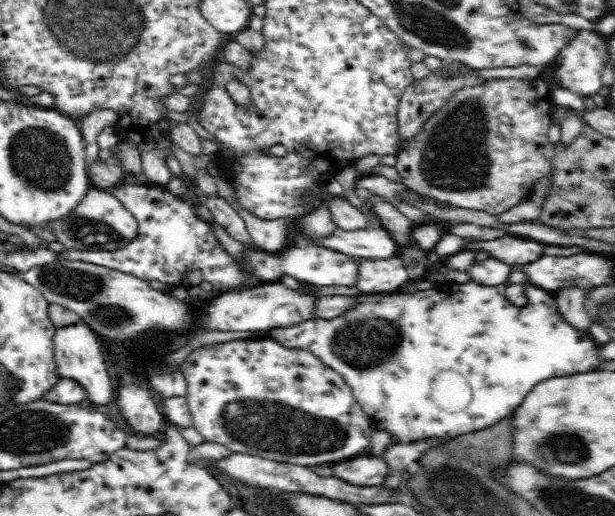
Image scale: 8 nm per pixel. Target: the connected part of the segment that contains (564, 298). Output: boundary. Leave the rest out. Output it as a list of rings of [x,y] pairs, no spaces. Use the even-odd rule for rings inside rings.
[[[568,286],[560,288],[556,295],[556,303],[564,321],[572,325],[572,328],[580,329],[583,335],[590,333],[590,325],[593,318],[588,316],[586,308],[584,308],[584,295],[586,290],[578,288],[578,286]]]

